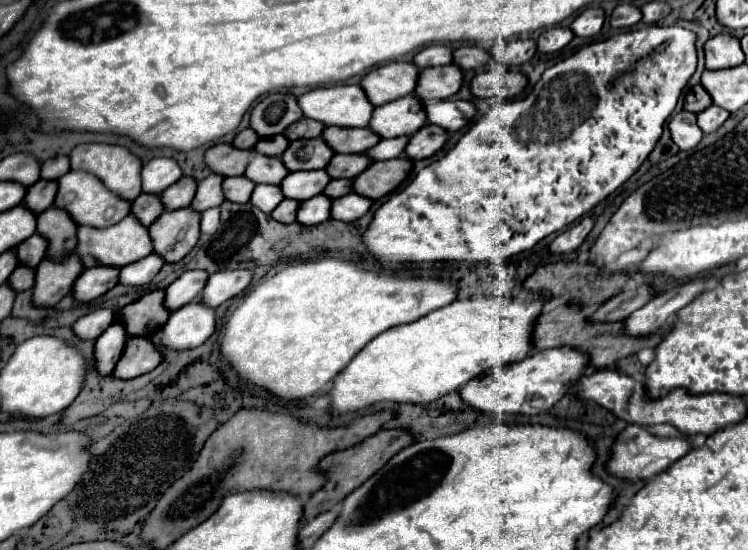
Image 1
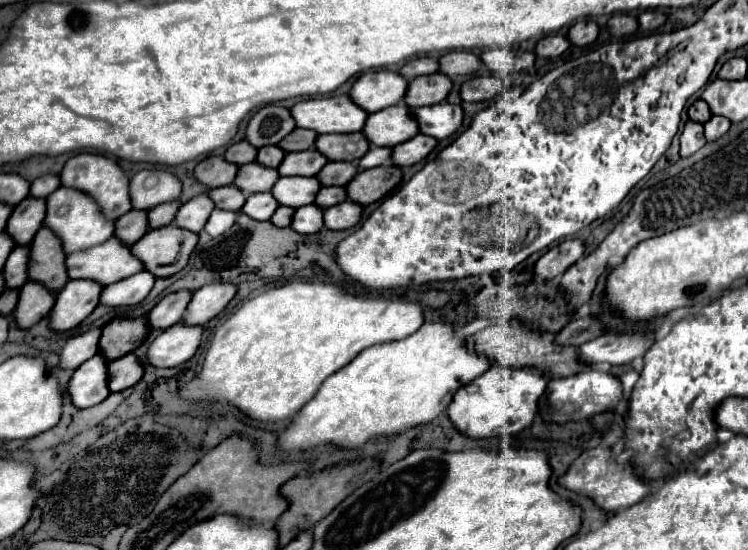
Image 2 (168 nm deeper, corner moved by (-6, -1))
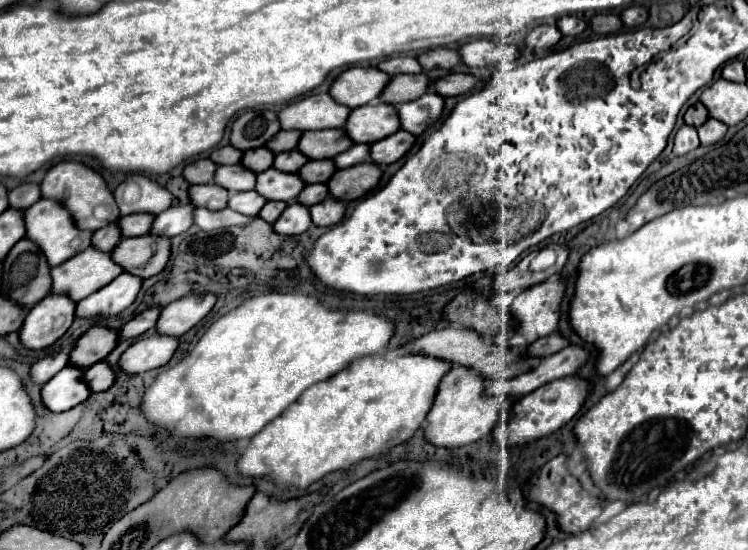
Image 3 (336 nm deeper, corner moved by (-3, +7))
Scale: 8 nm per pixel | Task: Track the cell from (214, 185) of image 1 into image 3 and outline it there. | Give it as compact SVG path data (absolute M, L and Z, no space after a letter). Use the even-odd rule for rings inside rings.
M192 202L180 204L180 206L170 206L164 210L164 214L158 214L150 234L160 234L160 236L178 236L186 232L194 224L194 210L196 206Z

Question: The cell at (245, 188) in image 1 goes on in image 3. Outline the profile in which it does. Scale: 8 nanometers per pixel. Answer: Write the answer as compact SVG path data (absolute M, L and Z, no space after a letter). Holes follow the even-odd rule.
M202 184L190 188L190 200L196 206L206 206L208 210L222 210L228 204L228 190L216 184Z

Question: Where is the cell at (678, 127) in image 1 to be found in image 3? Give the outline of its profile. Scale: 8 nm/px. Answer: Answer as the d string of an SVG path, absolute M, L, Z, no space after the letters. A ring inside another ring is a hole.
M684 124L678 132L676 132L676 138L674 138L674 154L676 156L682 156L682 154L688 154L692 152L694 148L698 148L700 142L698 142L698 132L696 128Z

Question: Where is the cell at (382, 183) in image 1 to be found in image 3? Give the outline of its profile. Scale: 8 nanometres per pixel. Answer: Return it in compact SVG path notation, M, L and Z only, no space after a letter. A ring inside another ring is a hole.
M374 162L356 164L344 170L336 170L332 180L328 180L330 194L338 200L358 200L372 192L382 178L382 170Z

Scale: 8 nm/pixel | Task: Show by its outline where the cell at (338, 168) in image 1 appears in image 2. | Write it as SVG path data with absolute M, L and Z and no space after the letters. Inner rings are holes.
M327 162L317 180L321 186L347 186L347 182L357 174L357 166L351 162Z

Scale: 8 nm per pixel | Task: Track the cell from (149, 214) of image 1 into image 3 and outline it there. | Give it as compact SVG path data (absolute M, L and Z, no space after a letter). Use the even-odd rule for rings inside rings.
M110 222L108 226L94 232L92 244L102 252L112 252L116 248L116 242L120 242L120 238L122 238L120 226L116 226L116 222Z

